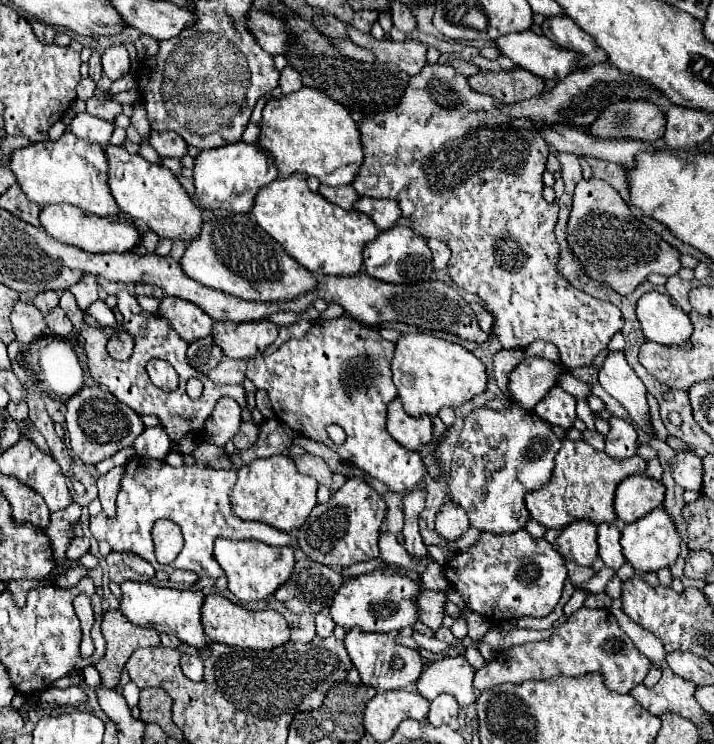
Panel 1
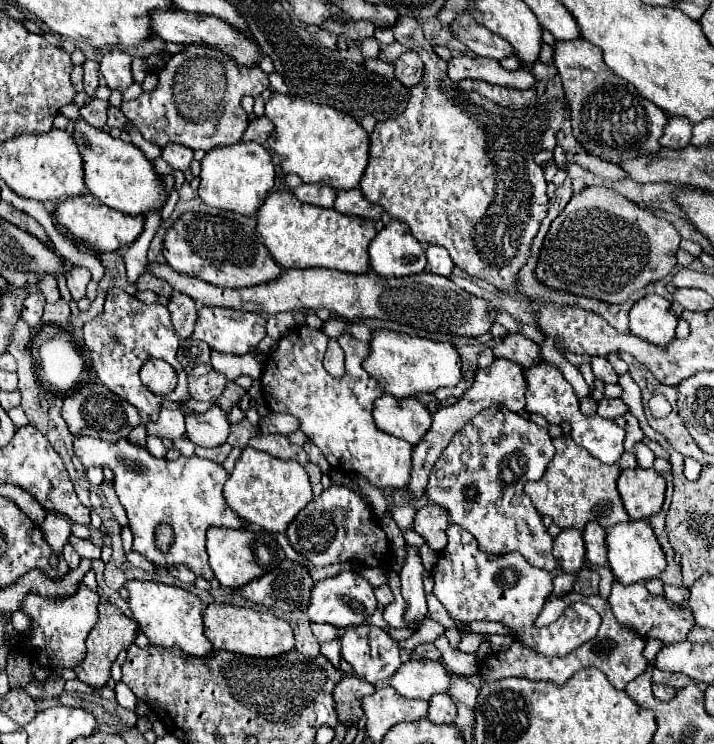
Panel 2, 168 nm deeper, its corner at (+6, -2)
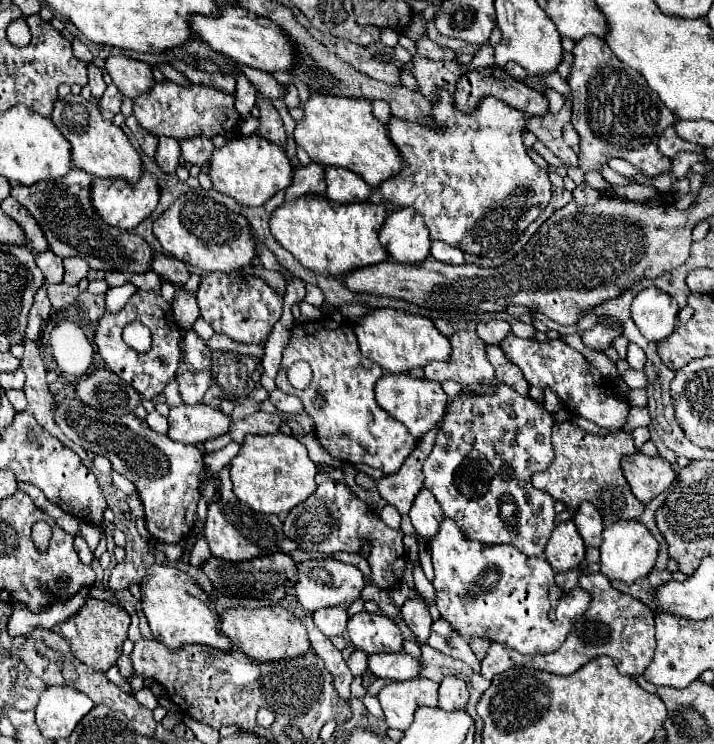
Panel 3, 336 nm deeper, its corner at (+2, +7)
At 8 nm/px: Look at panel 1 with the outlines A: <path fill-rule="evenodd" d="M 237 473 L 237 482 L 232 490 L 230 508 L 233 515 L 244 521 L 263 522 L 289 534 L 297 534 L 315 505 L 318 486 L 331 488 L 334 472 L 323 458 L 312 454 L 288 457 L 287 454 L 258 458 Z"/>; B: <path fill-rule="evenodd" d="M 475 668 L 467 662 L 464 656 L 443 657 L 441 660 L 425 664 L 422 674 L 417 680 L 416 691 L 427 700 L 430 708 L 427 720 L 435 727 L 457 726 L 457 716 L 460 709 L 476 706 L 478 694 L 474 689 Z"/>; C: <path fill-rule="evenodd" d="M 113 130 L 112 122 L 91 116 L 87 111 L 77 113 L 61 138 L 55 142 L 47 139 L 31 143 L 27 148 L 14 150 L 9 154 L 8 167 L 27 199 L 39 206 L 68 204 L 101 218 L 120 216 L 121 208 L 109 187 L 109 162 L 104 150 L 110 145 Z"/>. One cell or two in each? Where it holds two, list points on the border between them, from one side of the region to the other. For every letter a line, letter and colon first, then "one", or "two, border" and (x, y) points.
A: two, border (291, 459), (304, 475), (310, 476), (318, 485)
B: two, border (430, 701), (437, 695), (447, 693), (458, 703), (460, 708)
C: two, border (68, 129), (79, 138), (89, 139), (103, 147)

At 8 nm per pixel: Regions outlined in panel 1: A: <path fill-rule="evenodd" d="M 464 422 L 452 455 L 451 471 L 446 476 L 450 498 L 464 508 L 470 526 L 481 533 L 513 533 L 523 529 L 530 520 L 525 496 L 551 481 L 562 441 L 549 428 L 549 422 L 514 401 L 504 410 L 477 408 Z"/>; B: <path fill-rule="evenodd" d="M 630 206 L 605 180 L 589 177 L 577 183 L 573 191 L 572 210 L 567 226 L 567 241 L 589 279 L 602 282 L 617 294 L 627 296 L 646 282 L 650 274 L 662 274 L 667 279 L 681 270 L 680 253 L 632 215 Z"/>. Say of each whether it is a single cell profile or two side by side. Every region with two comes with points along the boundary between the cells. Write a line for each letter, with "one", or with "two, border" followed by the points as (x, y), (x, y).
A: one
B: one

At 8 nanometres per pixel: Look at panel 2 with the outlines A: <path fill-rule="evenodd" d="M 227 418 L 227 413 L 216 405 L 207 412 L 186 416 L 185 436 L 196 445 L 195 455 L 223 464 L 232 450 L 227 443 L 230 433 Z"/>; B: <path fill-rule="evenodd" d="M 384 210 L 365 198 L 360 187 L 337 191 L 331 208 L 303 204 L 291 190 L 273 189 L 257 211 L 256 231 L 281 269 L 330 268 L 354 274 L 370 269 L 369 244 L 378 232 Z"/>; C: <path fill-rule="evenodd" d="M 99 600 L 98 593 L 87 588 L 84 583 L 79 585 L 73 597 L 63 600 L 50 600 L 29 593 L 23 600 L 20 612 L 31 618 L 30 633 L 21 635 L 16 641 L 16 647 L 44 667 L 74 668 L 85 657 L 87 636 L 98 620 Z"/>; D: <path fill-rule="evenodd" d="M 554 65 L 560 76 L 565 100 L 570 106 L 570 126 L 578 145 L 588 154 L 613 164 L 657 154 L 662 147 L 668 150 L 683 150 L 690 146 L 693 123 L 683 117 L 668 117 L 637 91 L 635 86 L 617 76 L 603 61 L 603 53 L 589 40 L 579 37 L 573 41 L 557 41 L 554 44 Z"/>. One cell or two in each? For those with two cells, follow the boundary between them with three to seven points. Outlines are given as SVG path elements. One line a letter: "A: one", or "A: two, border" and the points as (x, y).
A: two, border (226, 443), (221, 443), (214, 447), (196, 447)
B: two, border (332, 208), (349, 215), (367, 217), (377, 223)
C: one
D: two, border (669, 117), (659, 139), (659, 143), (662, 146)

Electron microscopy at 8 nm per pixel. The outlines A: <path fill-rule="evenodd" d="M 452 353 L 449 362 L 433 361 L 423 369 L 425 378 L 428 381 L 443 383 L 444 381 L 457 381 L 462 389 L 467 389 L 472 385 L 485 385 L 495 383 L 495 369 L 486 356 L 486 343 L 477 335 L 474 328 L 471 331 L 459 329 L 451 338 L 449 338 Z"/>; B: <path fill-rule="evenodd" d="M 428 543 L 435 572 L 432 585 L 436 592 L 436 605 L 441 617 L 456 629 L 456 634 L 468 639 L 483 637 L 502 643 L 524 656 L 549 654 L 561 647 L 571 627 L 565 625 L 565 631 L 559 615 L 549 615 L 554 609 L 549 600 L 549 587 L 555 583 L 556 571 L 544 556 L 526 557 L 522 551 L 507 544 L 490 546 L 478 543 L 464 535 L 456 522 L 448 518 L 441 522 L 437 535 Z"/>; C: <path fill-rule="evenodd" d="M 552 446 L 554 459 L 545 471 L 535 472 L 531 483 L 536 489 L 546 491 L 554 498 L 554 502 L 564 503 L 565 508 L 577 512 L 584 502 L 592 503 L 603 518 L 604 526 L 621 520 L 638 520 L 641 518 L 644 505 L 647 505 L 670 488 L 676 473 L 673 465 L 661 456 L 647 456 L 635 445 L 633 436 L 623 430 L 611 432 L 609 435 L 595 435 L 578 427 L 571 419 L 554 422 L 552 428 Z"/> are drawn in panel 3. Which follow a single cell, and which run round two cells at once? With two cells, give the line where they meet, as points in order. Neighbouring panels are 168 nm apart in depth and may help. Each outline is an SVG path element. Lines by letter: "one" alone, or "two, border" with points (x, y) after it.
A: one
B: one
C: two, border (638, 451), (628, 454), (620, 462), (620, 466), (632, 494), (643, 506)

